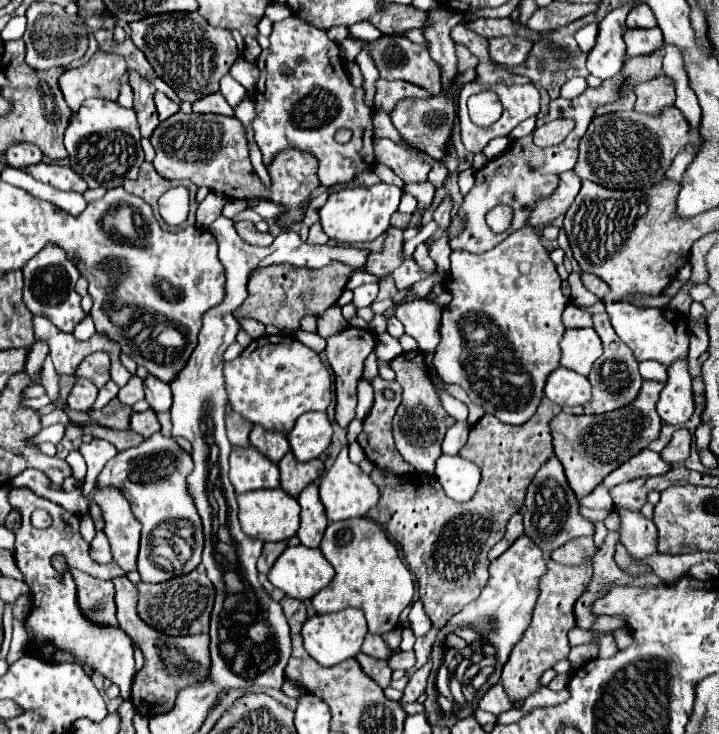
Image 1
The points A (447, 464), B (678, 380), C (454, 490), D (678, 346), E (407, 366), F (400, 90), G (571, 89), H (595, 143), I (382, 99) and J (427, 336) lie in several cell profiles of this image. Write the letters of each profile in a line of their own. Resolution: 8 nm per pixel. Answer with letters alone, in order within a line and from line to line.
A C
B
D
E
F I
G
H
J

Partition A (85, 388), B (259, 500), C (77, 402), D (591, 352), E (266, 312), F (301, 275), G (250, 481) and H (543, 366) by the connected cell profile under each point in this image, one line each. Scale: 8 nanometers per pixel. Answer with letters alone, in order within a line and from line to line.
A C
B
D
E F
G
H

